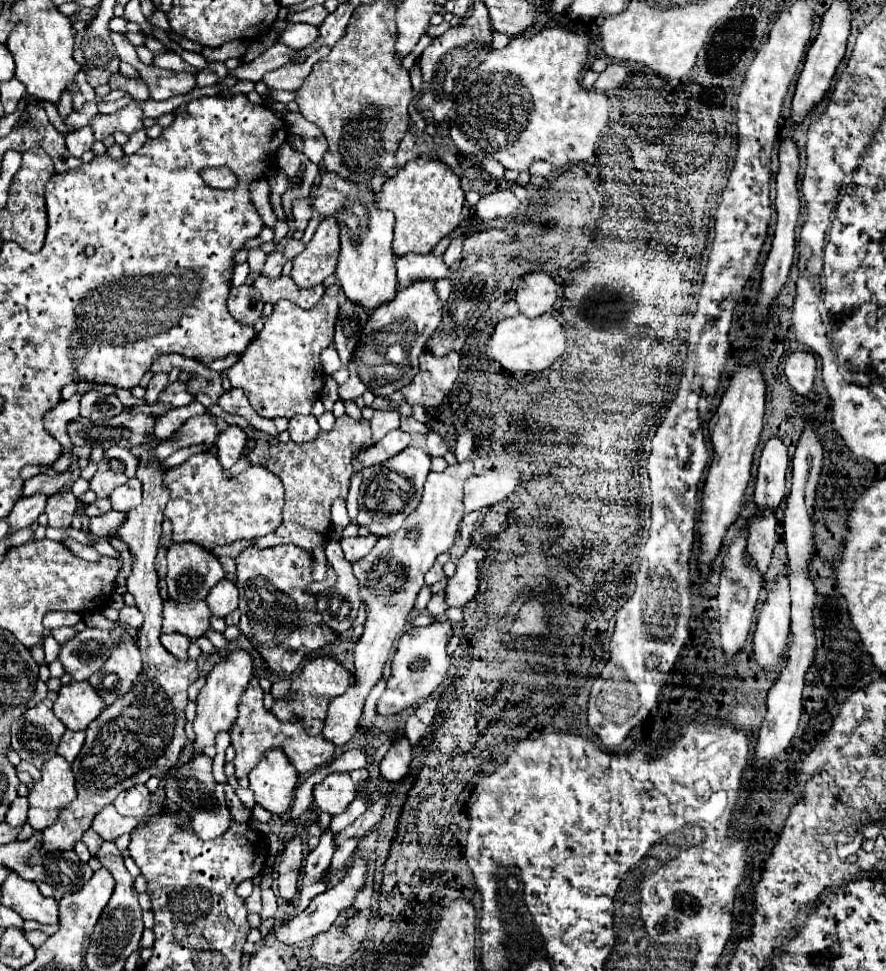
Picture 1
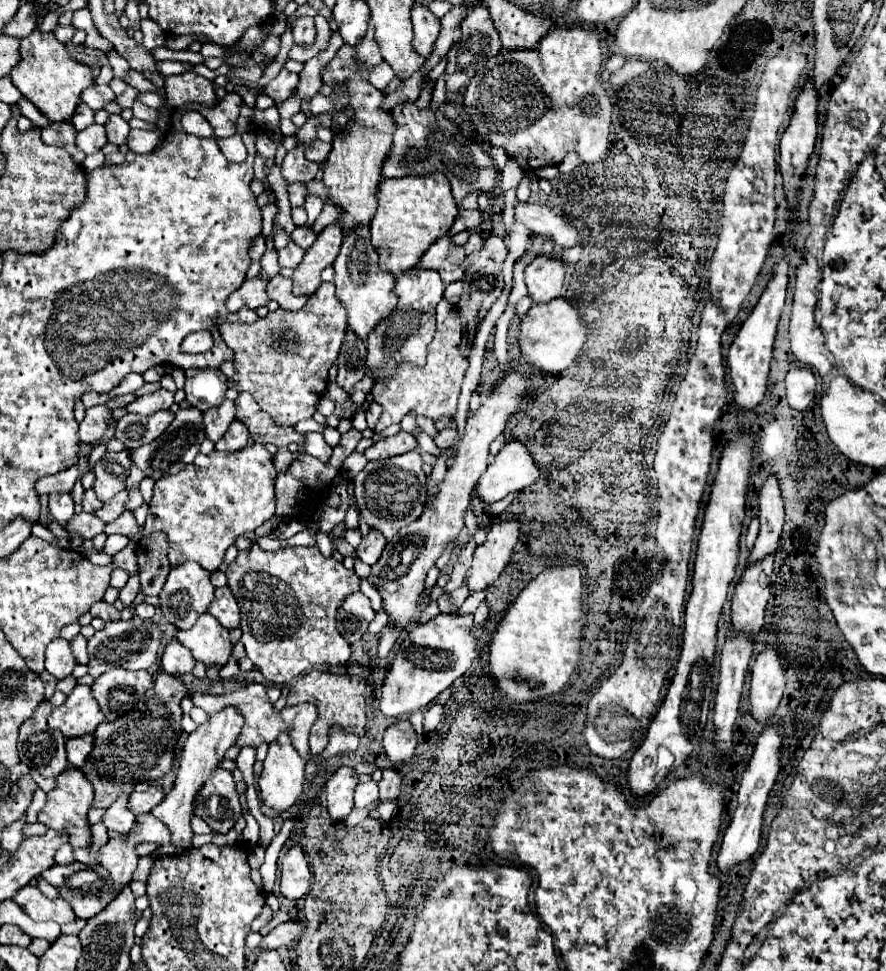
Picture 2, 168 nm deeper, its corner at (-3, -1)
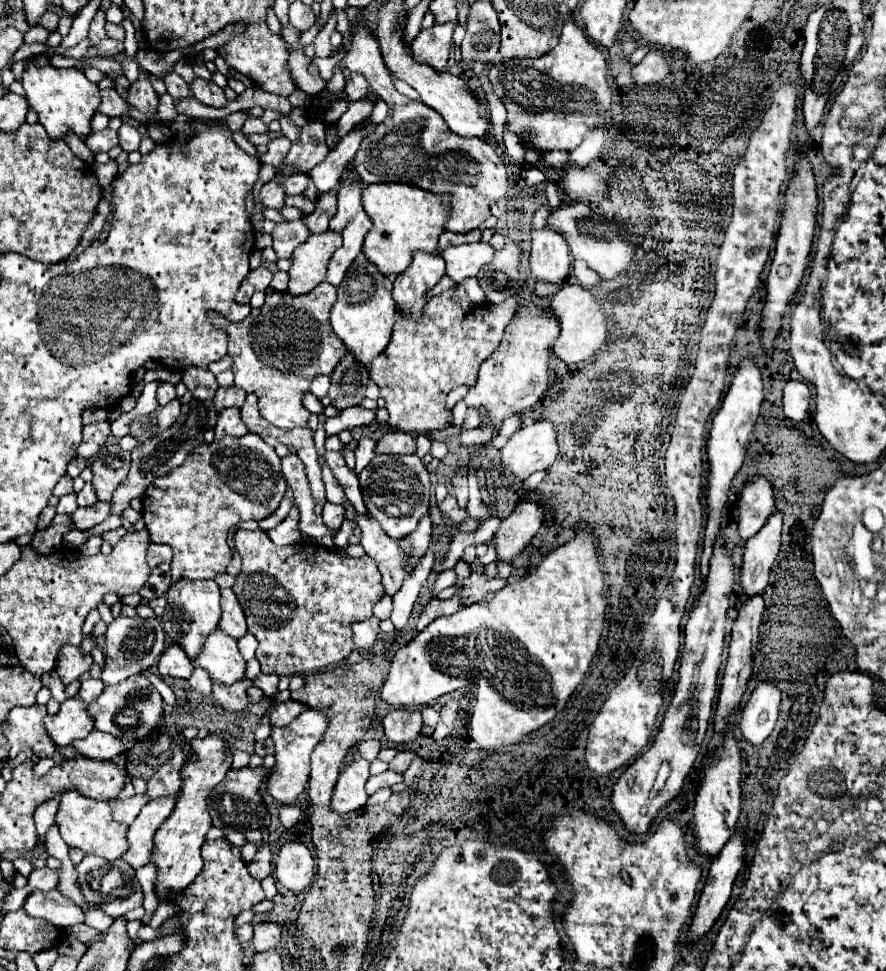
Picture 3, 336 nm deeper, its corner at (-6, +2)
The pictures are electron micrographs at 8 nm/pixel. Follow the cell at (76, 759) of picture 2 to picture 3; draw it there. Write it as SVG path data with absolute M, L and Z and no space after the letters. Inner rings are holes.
M91 731L85 739L77 739L71 743L73 749L87 759L99 759L99 761L109 761L115 759L119 753L125 751L121 739L113 737L111 733L103 731Z

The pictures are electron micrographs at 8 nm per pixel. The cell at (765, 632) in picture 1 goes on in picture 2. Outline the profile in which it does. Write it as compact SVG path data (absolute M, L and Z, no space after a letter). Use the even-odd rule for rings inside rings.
M770 646L758 654L752 666L750 682L750 714L756 722L768 724L776 716L776 708L784 690L784 668L776 650Z

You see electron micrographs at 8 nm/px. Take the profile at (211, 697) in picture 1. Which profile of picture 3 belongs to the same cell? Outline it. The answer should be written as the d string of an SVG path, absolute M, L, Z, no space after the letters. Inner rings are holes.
M209 735L205 739L191 739L187 743L187 749L191 751L191 761L187 761L181 771L183 785L177 803L173 807L171 817L167 817L167 821L155 833L155 853L151 857L151 863L159 867L155 891L161 899L165 899L169 891L183 891L199 875L203 867L201 845L205 841L207 831L213 827L211 817L207 813L207 797L211 789L219 781L223 781L225 773L231 769L231 757L233 757L231 747L219 735Z

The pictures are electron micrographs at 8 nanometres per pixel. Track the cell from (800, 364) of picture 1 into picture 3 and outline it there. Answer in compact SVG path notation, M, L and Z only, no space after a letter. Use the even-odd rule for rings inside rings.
M787 381L783 395L783 413L793 421L803 421L809 417L811 389L805 381Z

